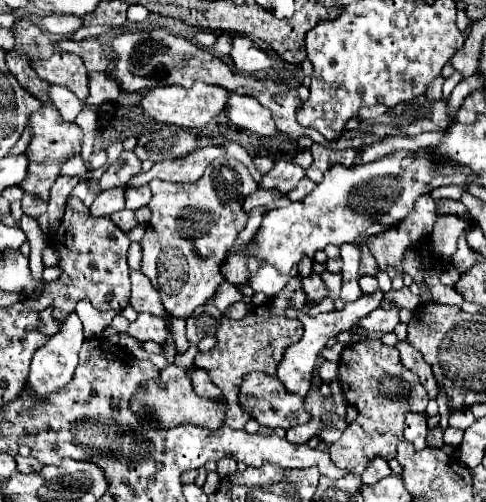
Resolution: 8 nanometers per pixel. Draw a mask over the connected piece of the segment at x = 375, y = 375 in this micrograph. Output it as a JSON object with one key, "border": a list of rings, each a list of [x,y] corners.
{"border":[[[381,339],[347,345],[339,361],[339,381],[345,399],[357,407],[359,417],[345,429],[341,439],[329,447],[329,455],[337,467],[361,475],[373,457],[395,459],[395,449],[403,441],[405,415],[409,411],[425,411],[429,397],[417,375],[401,365],[397,347],[387,347]]]}

